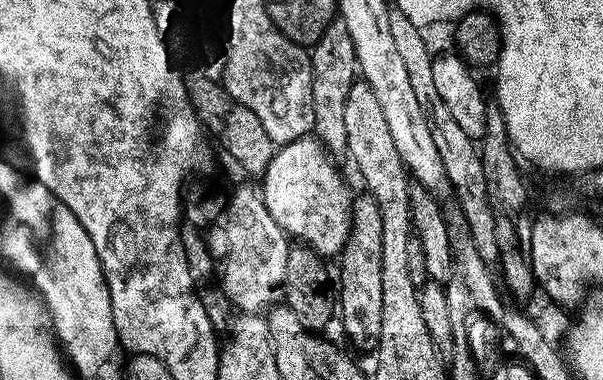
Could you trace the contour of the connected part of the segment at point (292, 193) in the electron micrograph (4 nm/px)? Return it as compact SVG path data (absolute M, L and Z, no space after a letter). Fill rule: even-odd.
M317 138L296 139L274 150L273 160L259 183L267 213L271 213L286 235L301 235L300 242L322 257L340 256L349 236L353 212L354 196L349 195L344 177L332 162L336 163Z

